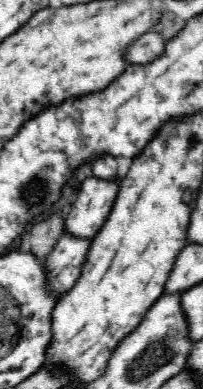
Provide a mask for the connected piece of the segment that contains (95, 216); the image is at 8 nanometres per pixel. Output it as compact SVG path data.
M88 177L82 183L80 195L65 218L68 233L93 238L106 222L116 196L121 179L104 180Z

